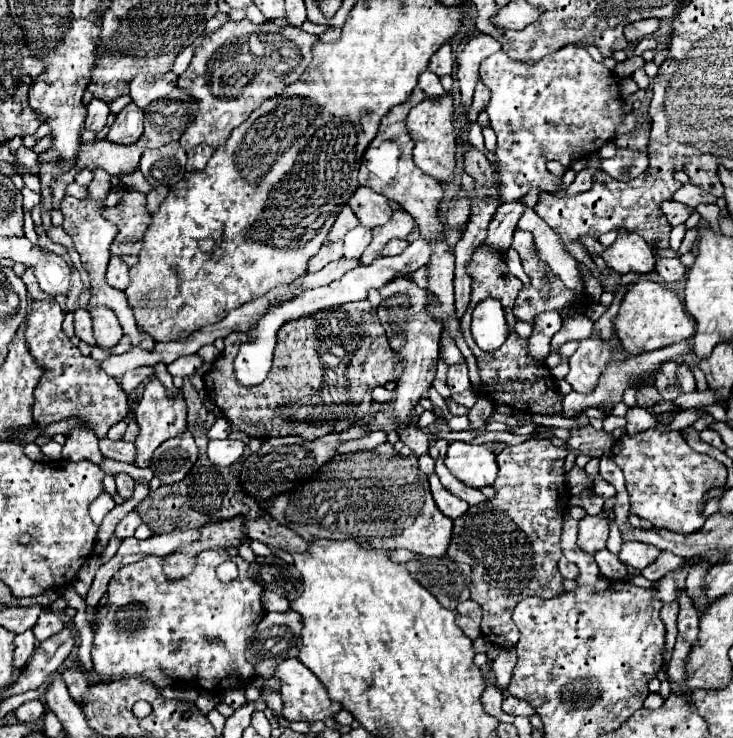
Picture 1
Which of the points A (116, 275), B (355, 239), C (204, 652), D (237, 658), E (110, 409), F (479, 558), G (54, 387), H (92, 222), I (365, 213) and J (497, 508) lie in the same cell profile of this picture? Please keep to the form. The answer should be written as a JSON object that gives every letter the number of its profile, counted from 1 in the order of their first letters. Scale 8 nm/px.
{"A":1,"B":2,"C":3,"D":3,"E":4,"F":5,"G":4,"H":6,"I":7,"J":5}

